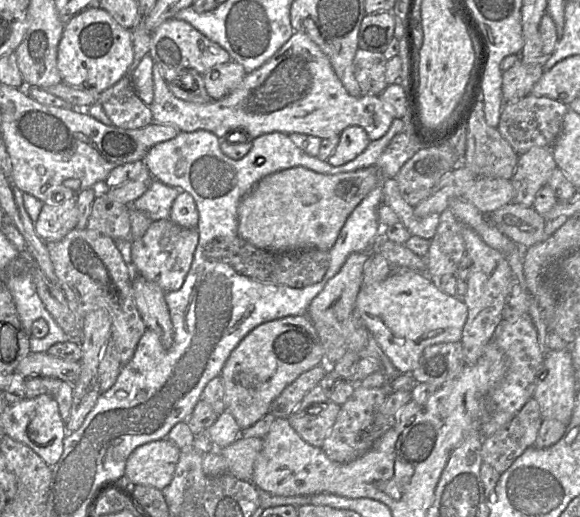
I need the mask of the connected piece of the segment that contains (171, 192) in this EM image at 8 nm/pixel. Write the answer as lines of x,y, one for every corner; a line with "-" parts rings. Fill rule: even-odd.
152,180
148,190
131,205
131,209
144,212
154,222
169,219
171,206
180,189

